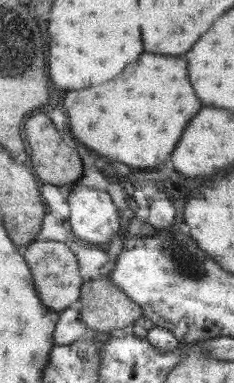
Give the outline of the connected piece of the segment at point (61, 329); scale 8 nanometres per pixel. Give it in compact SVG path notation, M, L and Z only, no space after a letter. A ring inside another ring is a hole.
M76 299L58 313L58 321L52 331L53 345L70 345L88 334L88 329L79 315L80 305L79 299Z

